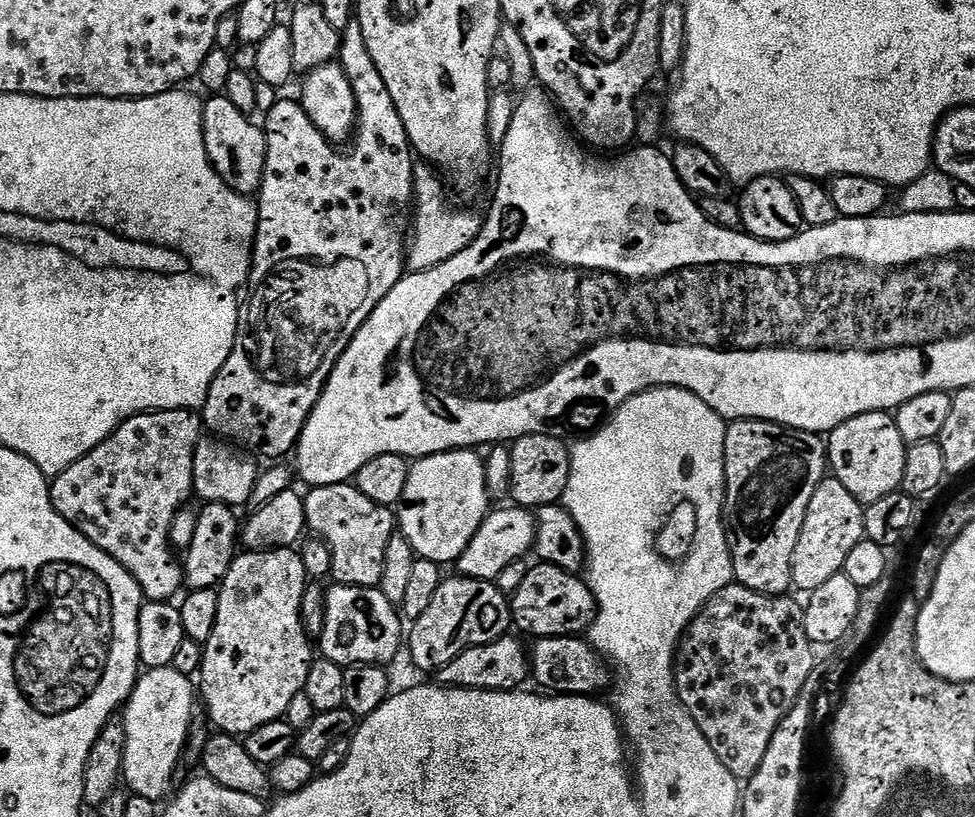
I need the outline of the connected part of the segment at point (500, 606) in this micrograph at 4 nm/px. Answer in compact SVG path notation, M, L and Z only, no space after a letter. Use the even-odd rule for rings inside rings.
M453 574L438 586L434 599L422 618L411 621L406 636L406 652L412 655L414 667L432 674L442 666L454 662L454 658L458 658L462 650L494 642L512 627L509 597L493 581Z

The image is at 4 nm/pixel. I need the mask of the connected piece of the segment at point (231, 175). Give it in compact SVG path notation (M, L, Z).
M221 102L221 104L205 103L204 106L204 141L206 154L214 166L216 173L234 190L243 196L255 197L260 191L260 183L264 177L266 166L266 138L264 129L255 124L252 116L242 114L238 106Z

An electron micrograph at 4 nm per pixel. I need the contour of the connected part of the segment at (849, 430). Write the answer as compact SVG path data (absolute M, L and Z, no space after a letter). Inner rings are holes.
M887 412L858 414L833 432L827 433L828 467L831 475L862 505L878 502L886 494L897 491L902 482L902 470L906 470L908 445L898 434L895 419Z

